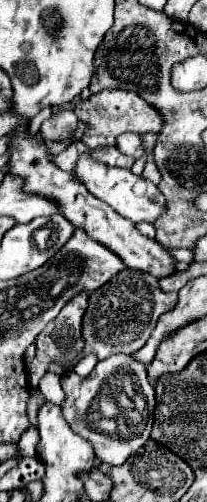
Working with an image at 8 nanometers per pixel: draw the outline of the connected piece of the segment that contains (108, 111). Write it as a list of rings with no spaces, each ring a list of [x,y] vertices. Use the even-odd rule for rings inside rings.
[[[103,90],[99,94],[93,94],[87,102],[79,102],[75,108],[75,114],[89,124],[89,130],[81,138],[83,144],[89,148],[103,148],[103,146],[113,146],[115,138],[123,132],[161,132],[163,128],[163,116],[159,116],[159,110],[153,104],[147,104],[139,94],[129,92],[129,90]]]

